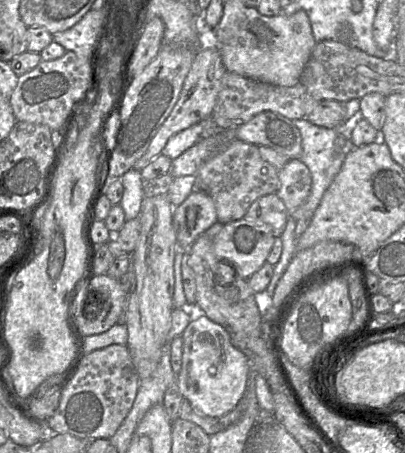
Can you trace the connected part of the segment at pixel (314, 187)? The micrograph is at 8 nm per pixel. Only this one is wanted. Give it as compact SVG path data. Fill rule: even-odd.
M306 119L292 120L295 126L299 129L302 138L302 154L300 160L308 167L312 183L310 193L305 202L293 213L290 214L295 221L304 219L309 224L312 217L320 204L323 194L332 183L335 176L341 170L346 154L339 154L334 149L334 142L337 137L337 128L325 128L312 124Z

